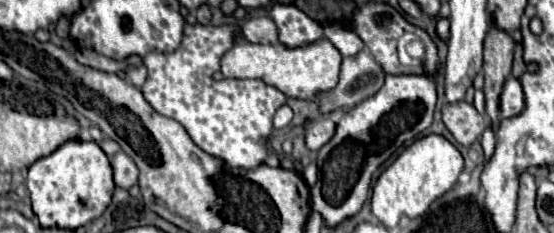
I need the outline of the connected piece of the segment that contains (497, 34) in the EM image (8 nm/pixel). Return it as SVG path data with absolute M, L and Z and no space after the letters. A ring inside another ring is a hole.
M489 26L485 36L485 60L483 60L483 76L485 76L485 104L487 114L491 118L493 130L499 128L499 94L503 82L511 74L511 60L513 60L515 40L497 26Z

